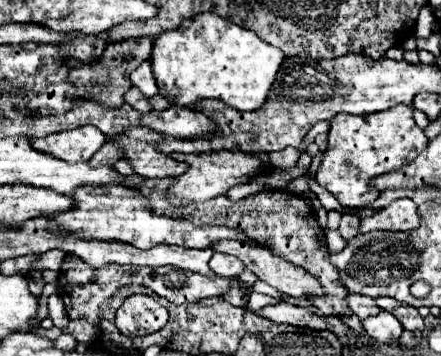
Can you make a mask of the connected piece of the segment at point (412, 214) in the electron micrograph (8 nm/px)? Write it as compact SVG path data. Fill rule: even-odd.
M401 198L385 206L383 210L375 212L369 218L361 220L361 234L367 234L371 230L391 230L391 232L405 232L415 230L419 226L419 214L417 204L409 198Z

